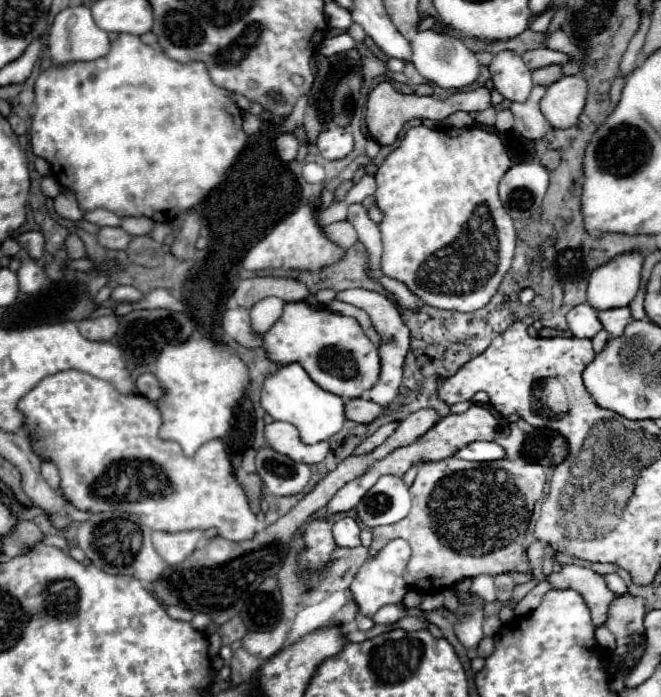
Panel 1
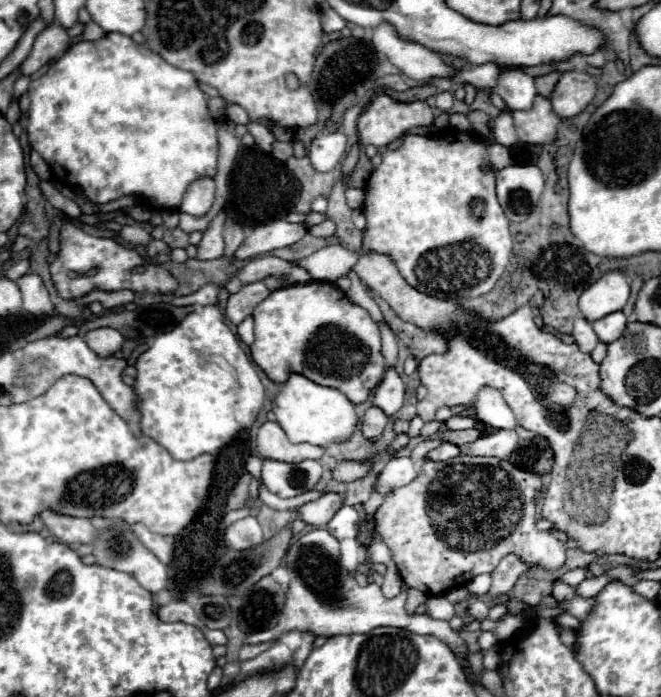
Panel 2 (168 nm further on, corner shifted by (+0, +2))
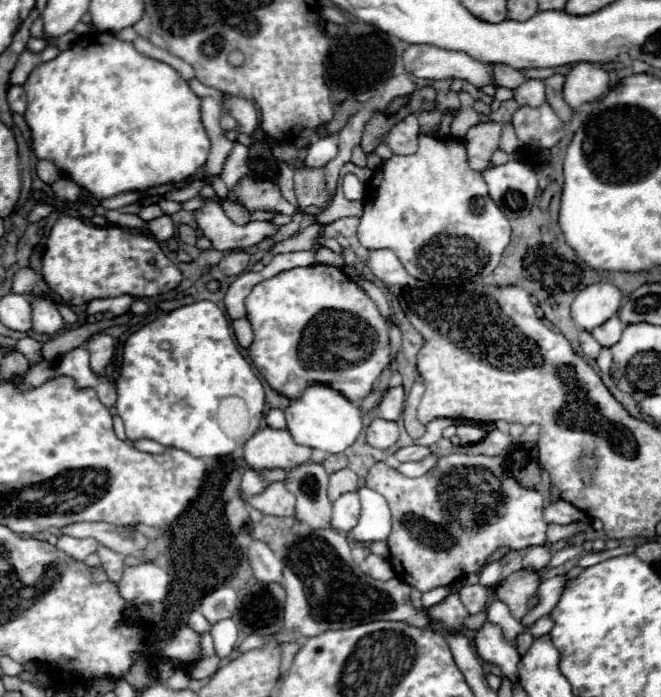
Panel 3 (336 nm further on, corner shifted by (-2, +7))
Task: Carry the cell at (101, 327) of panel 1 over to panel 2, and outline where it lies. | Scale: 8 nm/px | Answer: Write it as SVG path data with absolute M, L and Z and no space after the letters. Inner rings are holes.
M97 328L85 334L85 342L99 358L107 358L117 354L123 344L123 336L113 328Z

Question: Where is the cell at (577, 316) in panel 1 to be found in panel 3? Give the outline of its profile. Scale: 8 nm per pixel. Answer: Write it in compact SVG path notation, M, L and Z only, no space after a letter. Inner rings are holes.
M583 329L579 331L579 343L581 343L581 351L583 351L585 357L595 359L599 355L601 345L597 345L597 341L593 339L593 335L589 331L583 331Z

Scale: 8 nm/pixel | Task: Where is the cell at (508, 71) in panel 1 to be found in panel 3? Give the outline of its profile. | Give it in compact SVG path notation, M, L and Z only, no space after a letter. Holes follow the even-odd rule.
M525 79L515 91L513 99L519 105L529 105L529 107L539 107L545 101L545 85L541 79Z

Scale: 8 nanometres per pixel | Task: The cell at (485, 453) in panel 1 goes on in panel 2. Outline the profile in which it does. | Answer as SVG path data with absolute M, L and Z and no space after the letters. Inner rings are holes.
M443 442L439 448L431 450L431 452L425 456L425 460L433 460L433 462L439 462L439 460L451 460L451 458L455 458L455 456L459 456L459 454L461 454L461 452L459 452L459 448L457 448L455 444Z

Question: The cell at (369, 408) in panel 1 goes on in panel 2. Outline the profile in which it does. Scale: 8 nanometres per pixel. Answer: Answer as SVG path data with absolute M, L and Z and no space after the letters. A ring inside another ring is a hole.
M371 406L367 412L365 412L365 418L363 418L363 436L369 440L369 442L377 442L387 426L389 418L377 408L377 406Z

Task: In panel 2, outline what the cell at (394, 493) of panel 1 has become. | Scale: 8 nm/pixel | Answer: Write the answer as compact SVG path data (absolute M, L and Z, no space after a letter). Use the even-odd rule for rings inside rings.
M393 458L381 470L379 488L383 494L387 494L389 486L405 486L411 480L415 480L417 474L419 474L419 466L411 458Z

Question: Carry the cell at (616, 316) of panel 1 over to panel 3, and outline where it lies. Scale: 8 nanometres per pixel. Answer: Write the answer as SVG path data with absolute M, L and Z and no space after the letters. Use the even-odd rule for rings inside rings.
M613 315L609 321L605 321L605 325L599 325L597 329L593 329L591 335L599 341L599 345L611 347L619 341L623 329L625 329L625 323L617 315Z

